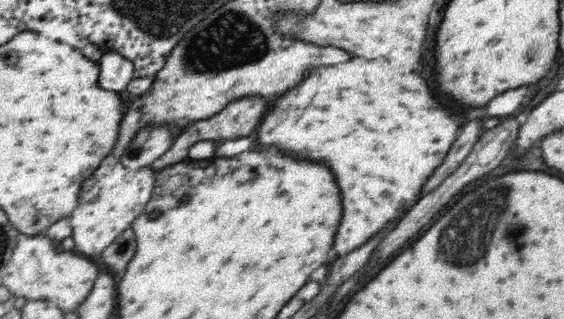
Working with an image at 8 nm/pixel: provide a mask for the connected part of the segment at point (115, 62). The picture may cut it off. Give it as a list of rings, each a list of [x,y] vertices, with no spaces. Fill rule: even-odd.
[[[108,52],[101,56],[101,85],[103,89],[123,91],[133,77],[133,62],[117,52]]]

